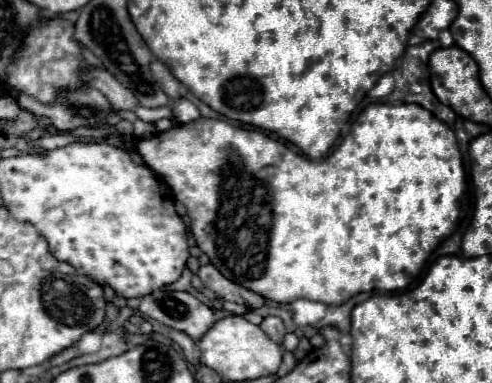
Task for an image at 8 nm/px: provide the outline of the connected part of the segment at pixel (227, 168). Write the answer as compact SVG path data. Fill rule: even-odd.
M409 103L367 105L361 111L361 115L353 121L351 131L343 139L343 143L331 155L323 159L307 159L299 155L297 151L293 151L291 147L287 147L283 141L275 141L261 131L241 129L241 127L233 127L227 121L205 119L205 117L199 117L197 121L191 121L185 125L177 125L149 139L139 139L135 143L135 149L139 151L143 161L167 181L175 199L185 205L187 215L191 219L191 231L197 241L197 247L211 259L211 265L215 265L233 283L245 289L251 289L275 303L293 303L295 299L311 299L311 301L321 301L325 305L341 305L353 295L363 293L363 291L405 289L405 283L401 283L401 279L393 279L393 273L405 273L405 275L417 277L417 273L423 271L435 247L457 229L459 217L461 217L461 197L465 193L465 171L463 171L457 137L443 121L439 121L433 113L429 113L421 105L409 105Z

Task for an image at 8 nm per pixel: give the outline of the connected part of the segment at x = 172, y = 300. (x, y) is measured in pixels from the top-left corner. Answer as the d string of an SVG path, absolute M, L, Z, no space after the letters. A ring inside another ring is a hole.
M153 291L141 299L141 313L199 341L215 323L213 309L185 291Z

